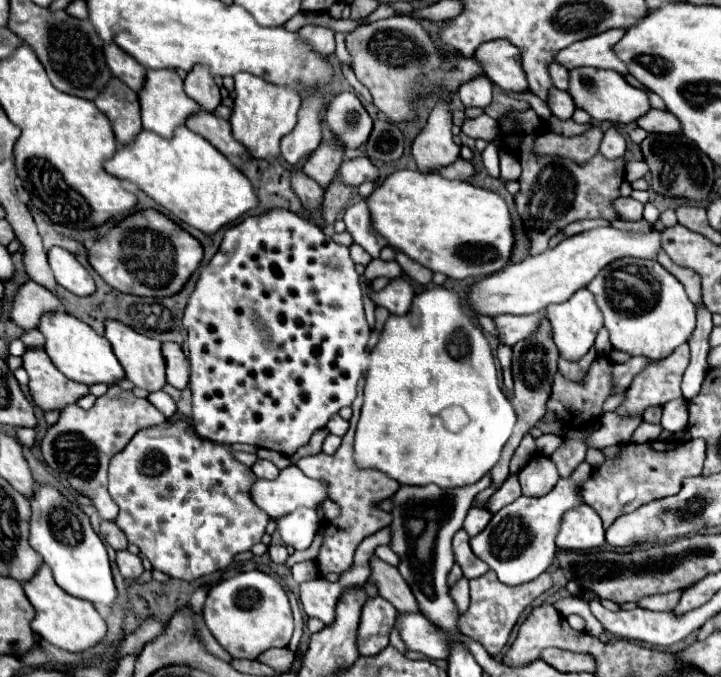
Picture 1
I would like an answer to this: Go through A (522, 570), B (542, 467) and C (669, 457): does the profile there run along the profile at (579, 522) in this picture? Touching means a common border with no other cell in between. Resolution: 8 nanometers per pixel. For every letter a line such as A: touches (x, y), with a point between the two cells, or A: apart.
A: touches (562, 524)
B: apart
C: touches (597, 513)

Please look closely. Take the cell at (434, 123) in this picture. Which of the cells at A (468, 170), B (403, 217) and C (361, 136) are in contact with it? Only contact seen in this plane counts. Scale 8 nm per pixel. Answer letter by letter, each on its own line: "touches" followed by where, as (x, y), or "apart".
A: touches (448, 163)
B: touches (426, 171)
C: apart

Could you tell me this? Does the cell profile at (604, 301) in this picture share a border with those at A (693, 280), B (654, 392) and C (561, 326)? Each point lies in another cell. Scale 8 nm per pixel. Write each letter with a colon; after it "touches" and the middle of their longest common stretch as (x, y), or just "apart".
A: touches (677, 279)
B: touches (671, 353)
C: touches (597, 304)

